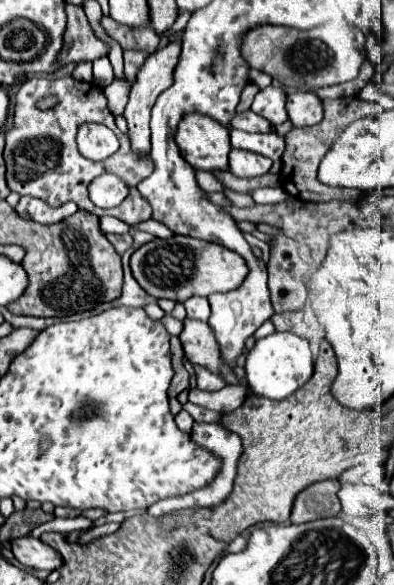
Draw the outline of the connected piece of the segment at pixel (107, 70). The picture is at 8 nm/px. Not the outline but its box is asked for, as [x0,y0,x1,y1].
[93,57,113,85]

